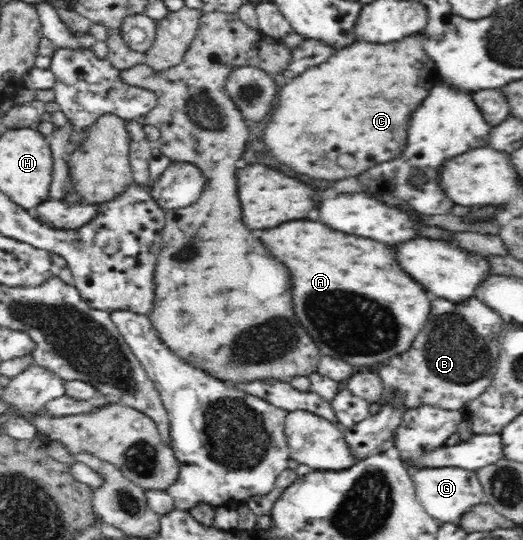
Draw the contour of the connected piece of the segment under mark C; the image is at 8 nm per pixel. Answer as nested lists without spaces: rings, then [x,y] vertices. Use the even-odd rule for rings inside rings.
[[[418,34],[402,37],[400,40],[394,41],[388,44],[365,44],[365,43],[352,43],[347,47],[339,49],[337,54],[333,54],[327,62],[319,64],[319,66],[311,66],[307,70],[303,70],[299,76],[295,76],[289,84],[285,84],[279,94],[277,95],[277,102],[275,102],[275,108],[273,112],[269,114],[269,120],[265,122],[265,128],[263,128],[263,144],[265,144],[265,150],[271,154],[271,158],[301,174],[301,176],[309,176],[309,178],[321,178],[321,180],[339,180],[339,178],[347,178],[349,174],[355,174],[355,172],[363,172],[367,170],[369,166],[375,166],[379,162],[385,162],[385,160],[391,160],[393,156],[397,156],[397,152],[401,152],[401,144],[405,144],[405,136],[407,136],[407,124],[409,124],[409,116],[411,112],[421,104],[421,100],[429,94],[429,90],[433,86],[423,86],[423,84],[435,84],[437,82],[437,74],[435,74],[435,66],[433,61],[429,59],[422,48],[421,42],[422,36]],[[341,154],[349,154],[357,160],[355,164],[355,172],[351,172],[351,168],[343,168],[341,164],[337,164],[337,158]]]

